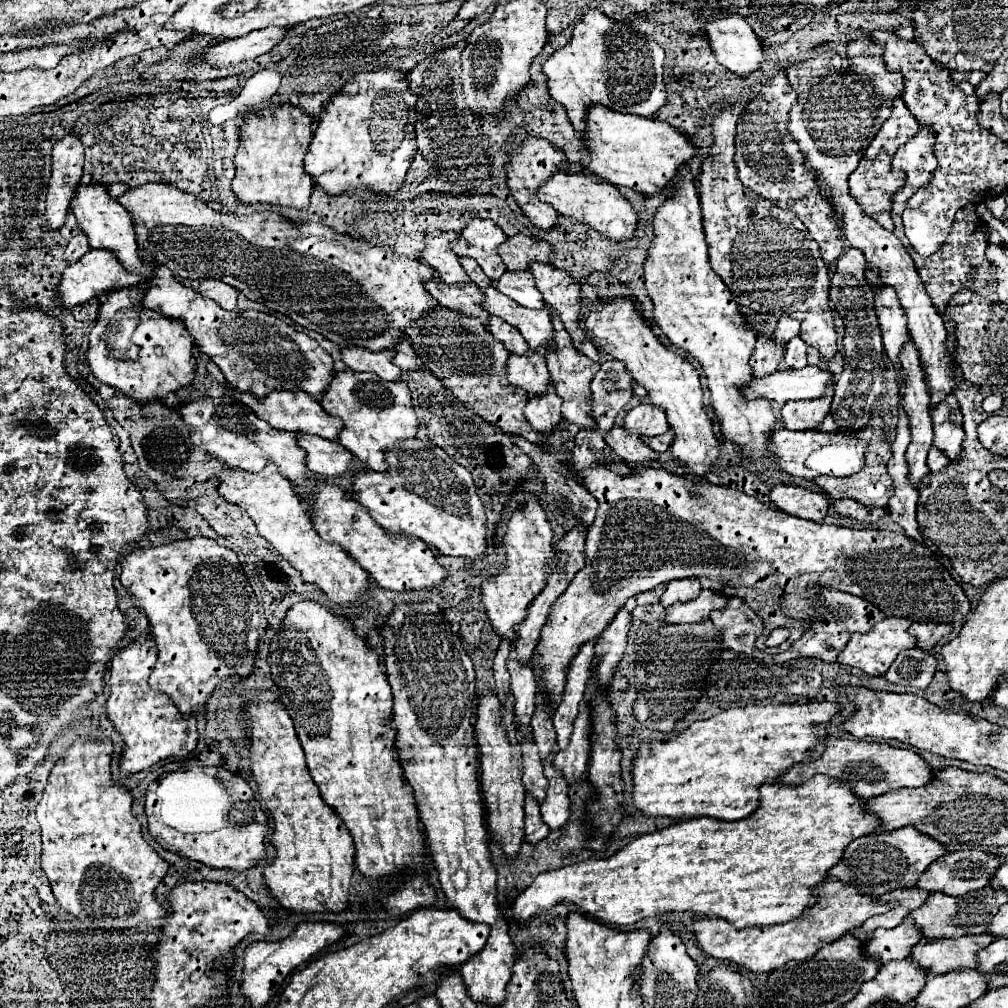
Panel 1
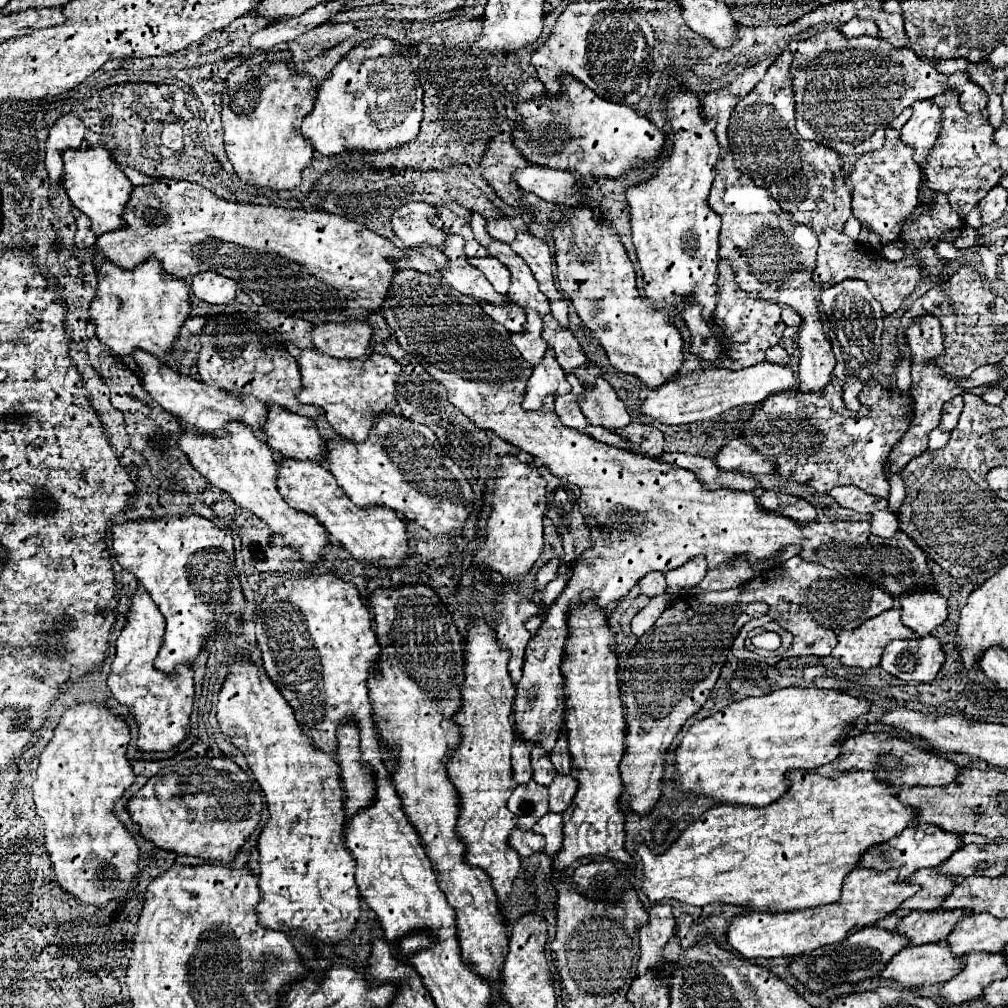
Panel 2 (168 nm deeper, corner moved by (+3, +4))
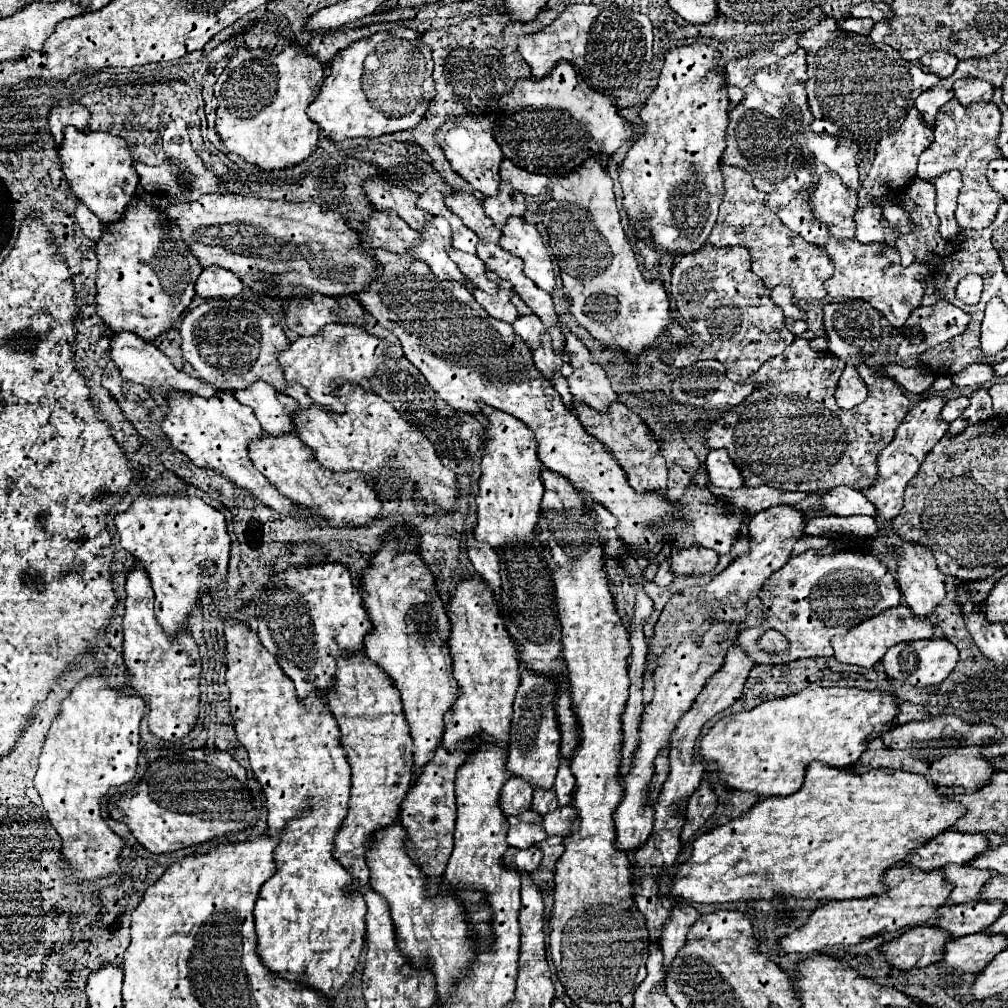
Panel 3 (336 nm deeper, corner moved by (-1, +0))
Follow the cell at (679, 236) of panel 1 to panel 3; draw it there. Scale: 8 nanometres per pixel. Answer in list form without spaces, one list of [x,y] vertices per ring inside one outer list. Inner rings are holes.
[[[675,48],[665,54],[665,64],[661,70],[659,84],[655,92],[647,98],[641,120],[647,124],[645,134],[629,148],[625,162],[621,166],[621,188],[623,188],[623,208],[627,212],[633,230],[647,222],[649,240],[639,238],[635,248],[645,260],[647,270],[661,266],[661,258],[667,254],[679,258],[697,252],[707,244],[709,234],[717,222],[717,210],[723,202],[723,176],[719,170],[719,160],[725,150],[725,128],[727,128],[727,108],[729,100],[723,90],[723,74],[711,72],[719,62],[719,50],[715,48]]]

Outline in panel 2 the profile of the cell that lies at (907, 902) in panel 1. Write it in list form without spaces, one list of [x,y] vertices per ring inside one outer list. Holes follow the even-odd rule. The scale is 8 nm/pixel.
[[[925,868],[925,870],[917,870],[907,882],[919,882],[921,892],[917,892],[915,896],[911,896],[909,900],[903,902],[901,910],[921,910],[921,912],[929,912],[929,910],[937,910],[941,906],[941,902],[947,898],[947,894],[951,894],[955,882],[959,882],[961,878],[949,878],[943,874],[937,874],[935,868]]]

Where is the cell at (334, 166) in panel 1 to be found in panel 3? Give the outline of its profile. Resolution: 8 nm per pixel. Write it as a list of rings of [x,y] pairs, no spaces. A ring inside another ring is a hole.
[[[395,28],[391,32],[377,32],[369,38],[353,42],[349,48],[341,50],[331,62],[331,72],[323,82],[321,94],[307,108],[307,116],[327,134],[331,142],[343,142],[349,138],[379,138],[399,130],[413,130],[425,116],[427,104],[433,100],[435,90],[429,92],[429,98],[421,98],[421,102],[417,102],[417,106],[413,106],[409,114],[401,114],[401,118],[389,118],[389,114],[373,110],[373,106],[369,106],[369,98],[365,98],[365,86],[361,86],[361,66],[365,66],[365,58],[369,58],[369,54],[377,54],[381,46],[393,46],[393,42],[405,42],[405,50],[409,50],[409,54],[411,48],[427,48],[417,32],[409,28]]]

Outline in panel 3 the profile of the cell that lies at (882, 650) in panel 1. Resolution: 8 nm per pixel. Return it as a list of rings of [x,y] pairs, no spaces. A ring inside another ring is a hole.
[[[901,604],[901,606],[895,606],[893,610],[885,610],[885,614],[879,614],[877,618],[869,618],[869,620],[861,622],[853,630],[849,630],[849,634],[845,634],[845,636],[833,638],[831,646],[833,646],[835,658],[839,662],[871,668],[885,656],[885,652],[893,644],[899,644],[905,640],[923,640],[923,638],[933,638],[931,622],[921,620],[921,618],[913,618],[913,612],[905,604]]]

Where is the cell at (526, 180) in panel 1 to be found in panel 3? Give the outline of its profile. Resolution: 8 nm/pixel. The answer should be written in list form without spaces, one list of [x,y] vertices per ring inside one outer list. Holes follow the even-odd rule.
[[[463,118],[463,120],[449,120],[441,126],[437,132],[437,142],[443,148],[447,160],[451,162],[451,168],[463,176],[475,190],[479,190],[485,196],[495,196],[501,184],[499,176],[499,164],[503,160],[501,146],[497,144],[493,136],[491,120],[487,118]]]

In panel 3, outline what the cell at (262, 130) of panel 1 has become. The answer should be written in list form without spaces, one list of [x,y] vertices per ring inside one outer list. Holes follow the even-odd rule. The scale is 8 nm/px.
[[[291,42],[285,46],[283,52],[271,56],[265,50],[245,50],[241,48],[227,64],[227,68],[221,72],[217,84],[215,84],[215,96],[219,100],[217,108],[217,134],[221,136],[225,148],[239,158],[243,158],[249,164],[255,164],[263,172],[271,170],[283,170],[293,168],[307,160],[315,150],[319,142],[319,128],[315,122],[311,122],[305,114],[305,108],[317,98],[323,86],[325,68],[309,56],[307,52],[299,50]]]

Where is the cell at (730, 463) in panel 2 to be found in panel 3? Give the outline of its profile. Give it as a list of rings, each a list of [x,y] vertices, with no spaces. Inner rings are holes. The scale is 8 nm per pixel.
[[[711,450],[707,454],[707,462],[705,462],[709,480],[713,486],[719,488],[741,488],[745,486],[745,480],[741,478],[741,470],[733,464],[733,460],[729,458],[727,450]]]

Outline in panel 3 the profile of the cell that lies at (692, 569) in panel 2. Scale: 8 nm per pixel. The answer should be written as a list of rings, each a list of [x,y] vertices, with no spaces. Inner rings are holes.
[[[673,550],[671,572],[675,576],[703,576],[717,566],[717,554],[713,550]]]

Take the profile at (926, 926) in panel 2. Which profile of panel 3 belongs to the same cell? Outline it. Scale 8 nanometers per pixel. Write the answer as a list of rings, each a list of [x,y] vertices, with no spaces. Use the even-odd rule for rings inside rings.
[[[965,902],[957,906],[941,906],[937,908],[939,928],[949,932],[951,938],[961,938],[967,934],[983,932],[987,926],[993,924],[997,914],[1001,914],[1005,906],[1001,902]]]

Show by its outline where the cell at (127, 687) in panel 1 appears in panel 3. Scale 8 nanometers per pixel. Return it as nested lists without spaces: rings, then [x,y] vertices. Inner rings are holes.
[[[135,564],[127,576],[127,600],[123,618],[123,660],[129,674],[129,688],[137,696],[147,696],[149,702],[149,730],[155,738],[171,742],[185,738],[199,714],[199,672],[201,658],[191,634],[185,634],[181,642],[165,638],[155,614],[153,614],[153,590],[149,576],[141,564]]]

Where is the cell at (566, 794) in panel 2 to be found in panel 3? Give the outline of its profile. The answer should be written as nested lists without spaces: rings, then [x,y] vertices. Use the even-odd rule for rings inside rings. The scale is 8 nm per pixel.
[[[567,804],[567,806],[559,806],[553,812],[545,814],[543,816],[543,826],[545,826],[547,834],[567,836],[573,820],[575,820],[575,808],[571,804]]]

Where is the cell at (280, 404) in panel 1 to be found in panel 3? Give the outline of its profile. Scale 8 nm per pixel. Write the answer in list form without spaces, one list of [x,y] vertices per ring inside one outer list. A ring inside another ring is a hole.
[[[211,298],[191,308],[181,320],[183,358],[193,366],[195,374],[217,390],[245,390],[247,386],[263,380],[277,392],[287,394],[299,402],[305,410],[311,406],[311,398],[303,386],[287,384],[283,368],[277,356],[289,350],[289,340],[283,328],[257,304],[241,298]]]

